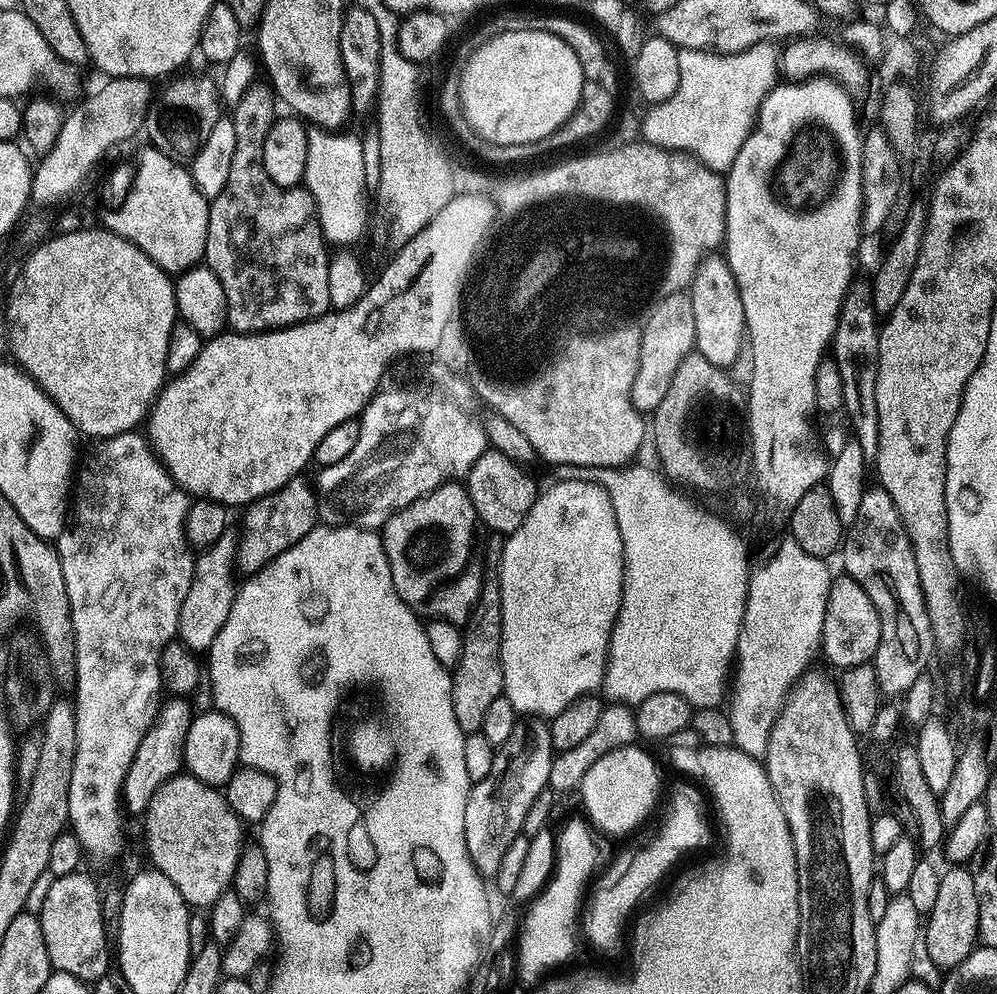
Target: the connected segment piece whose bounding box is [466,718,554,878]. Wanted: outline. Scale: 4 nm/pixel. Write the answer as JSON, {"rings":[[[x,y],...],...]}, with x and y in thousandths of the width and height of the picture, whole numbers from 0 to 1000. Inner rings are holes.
{"rings":[[[526,722],[516,730],[516,738],[497,753],[495,771],[483,787],[469,794],[467,807],[467,855],[486,883],[495,883],[512,847],[526,836],[528,818],[536,803],[550,792],[556,754],[551,748],[551,729],[542,722]]]}

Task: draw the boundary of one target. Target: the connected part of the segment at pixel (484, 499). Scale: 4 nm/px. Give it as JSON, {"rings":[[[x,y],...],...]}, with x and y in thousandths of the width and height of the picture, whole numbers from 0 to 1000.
{"rings":[[[487,453],[475,465],[475,469],[469,474],[467,480],[467,490],[469,500],[475,507],[478,524],[485,527],[497,537],[509,537],[520,533],[532,513],[532,509],[537,505],[540,498],[540,490],[529,479],[527,472],[523,468],[517,467],[508,457],[496,453]]]}

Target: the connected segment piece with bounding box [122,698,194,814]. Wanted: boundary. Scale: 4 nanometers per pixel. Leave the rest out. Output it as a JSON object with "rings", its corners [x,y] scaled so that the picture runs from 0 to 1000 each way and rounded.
{"rings":[[[185,702],[165,703],[156,725],[150,730],[150,734],[146,734],[146,742],[142,742],[142,751],[138,751],[138,759],[134,759],[134,767],[130,769],[130,775],[124,784],[122,803],[129,818],[147,817],[150,803],[154,803],[158,791],[162,791],[185,773],[185,752],[195,719],[195,713],[189,707]]]}

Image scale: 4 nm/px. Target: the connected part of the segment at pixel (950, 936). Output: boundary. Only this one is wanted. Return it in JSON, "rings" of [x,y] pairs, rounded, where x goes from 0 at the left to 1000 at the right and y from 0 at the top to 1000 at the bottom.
{"rings":[[[955,871],[943,881],[939,889],[939,902],[935,905],[935,919],[930,919],[925,934],[925,945],[935,967],[944,976],[954,976],[980,953],[983,940],[983,900],[979,898],[979,882],[967,871]]]}

